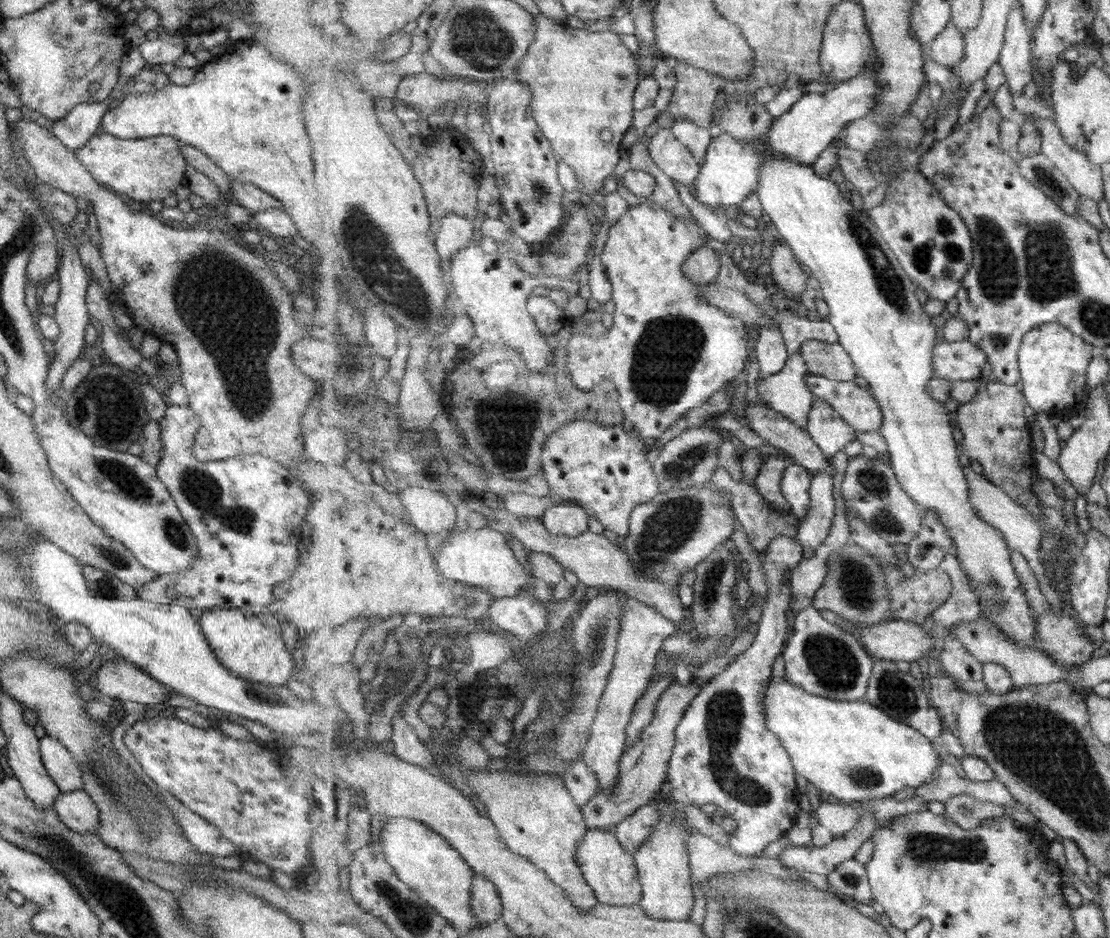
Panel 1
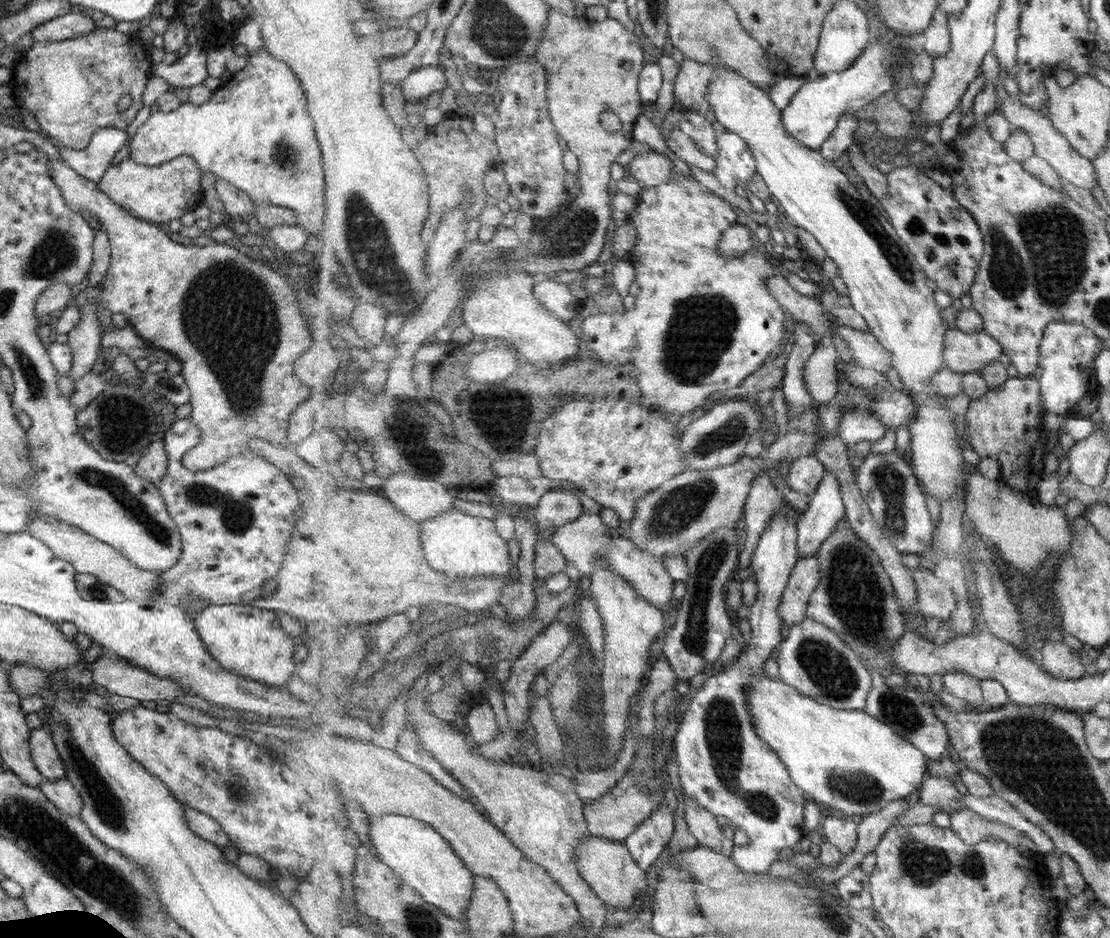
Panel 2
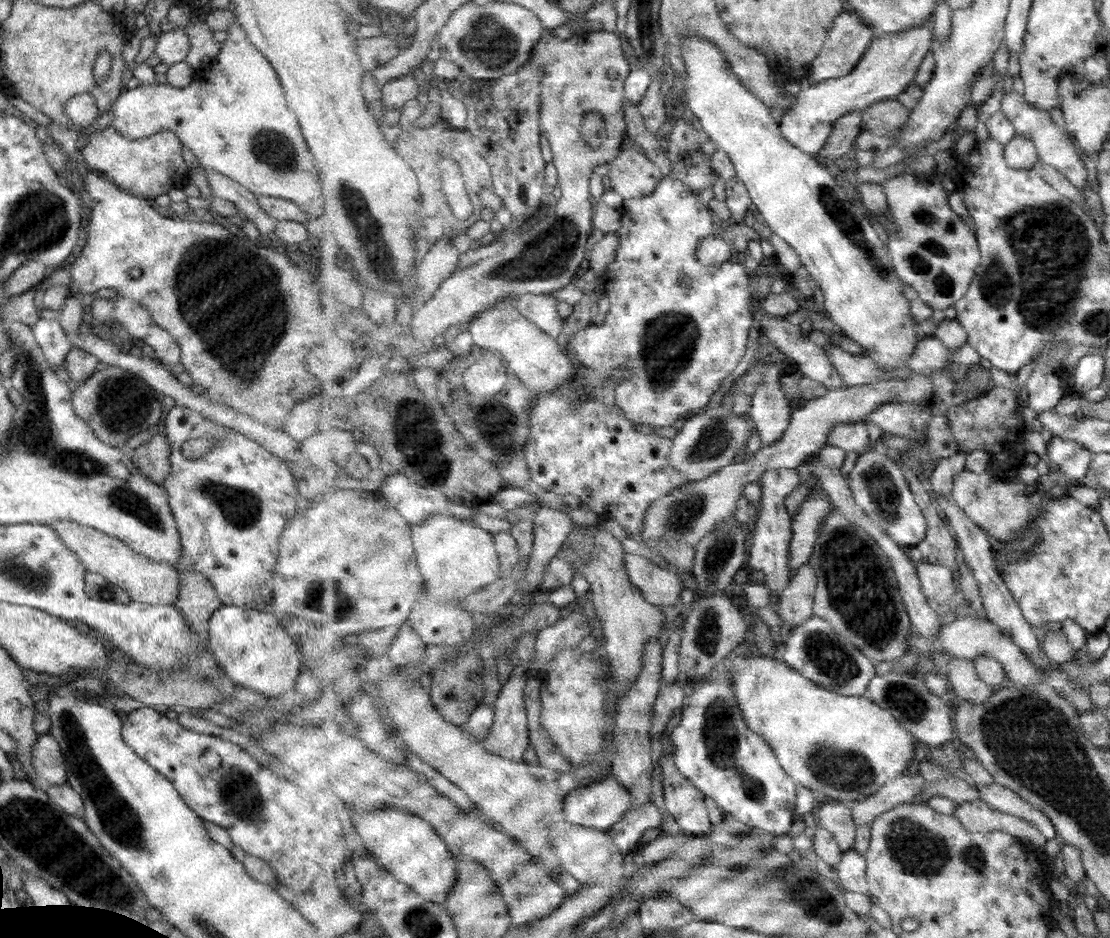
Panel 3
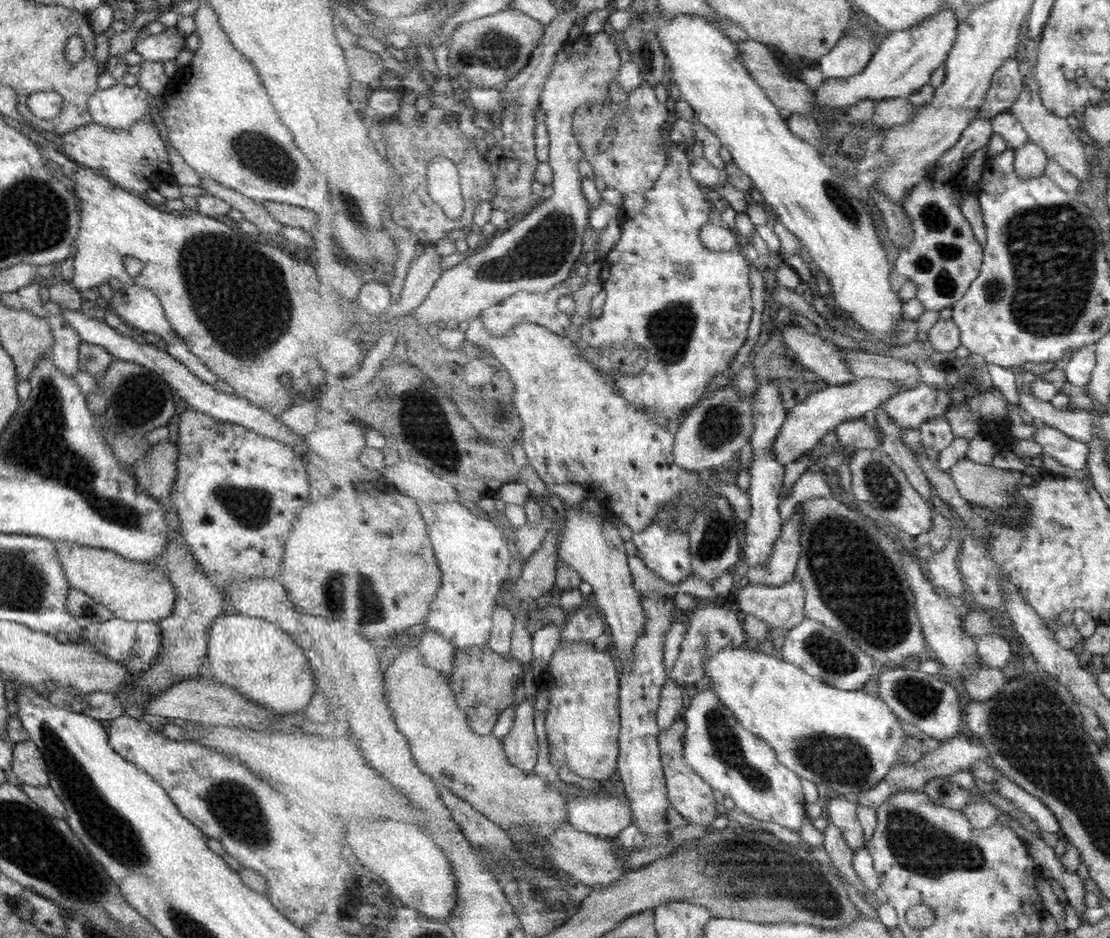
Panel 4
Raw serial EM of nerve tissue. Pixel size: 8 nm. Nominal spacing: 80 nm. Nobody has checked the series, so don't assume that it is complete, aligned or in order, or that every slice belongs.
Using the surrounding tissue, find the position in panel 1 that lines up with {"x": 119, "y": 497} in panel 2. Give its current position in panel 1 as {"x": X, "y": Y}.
{"x": 121, "y": 486}

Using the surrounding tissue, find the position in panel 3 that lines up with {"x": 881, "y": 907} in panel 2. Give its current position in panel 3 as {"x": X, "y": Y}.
{"x": 877, "y": 893}

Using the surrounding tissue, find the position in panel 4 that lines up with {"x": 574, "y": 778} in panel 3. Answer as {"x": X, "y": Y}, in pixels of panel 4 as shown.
{"x": 587, "y": 786}

